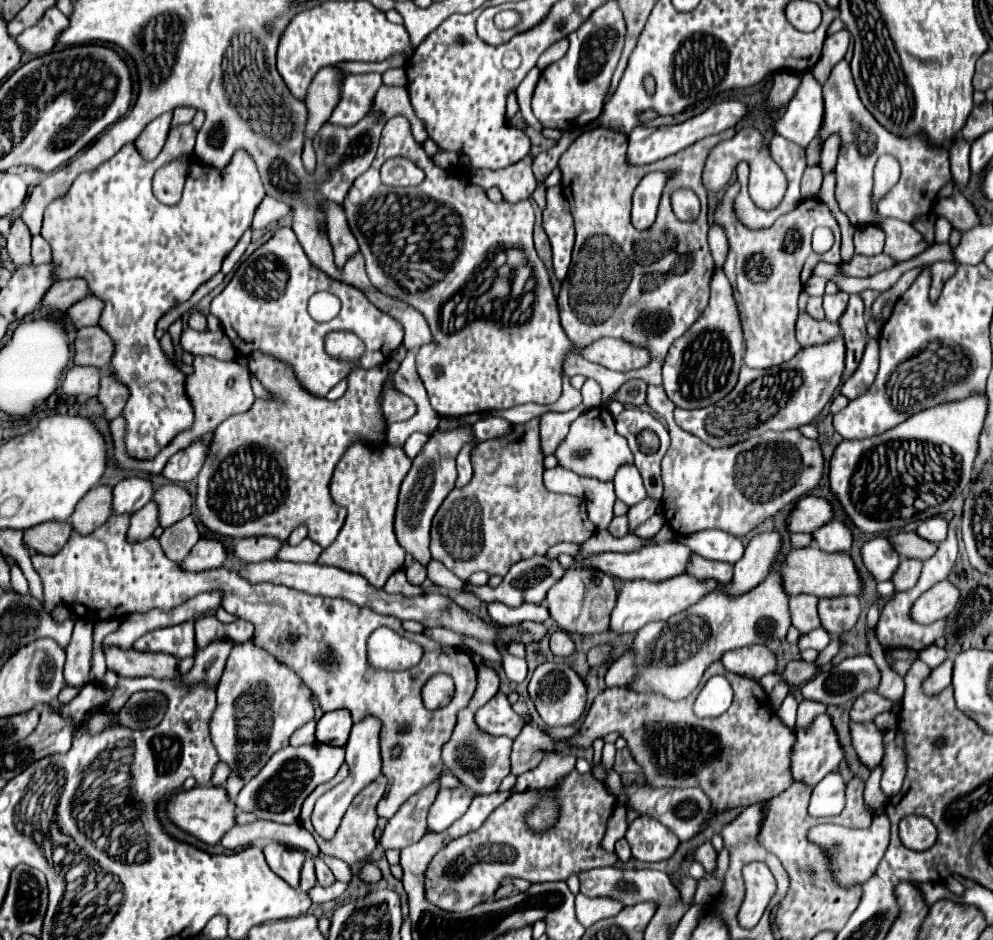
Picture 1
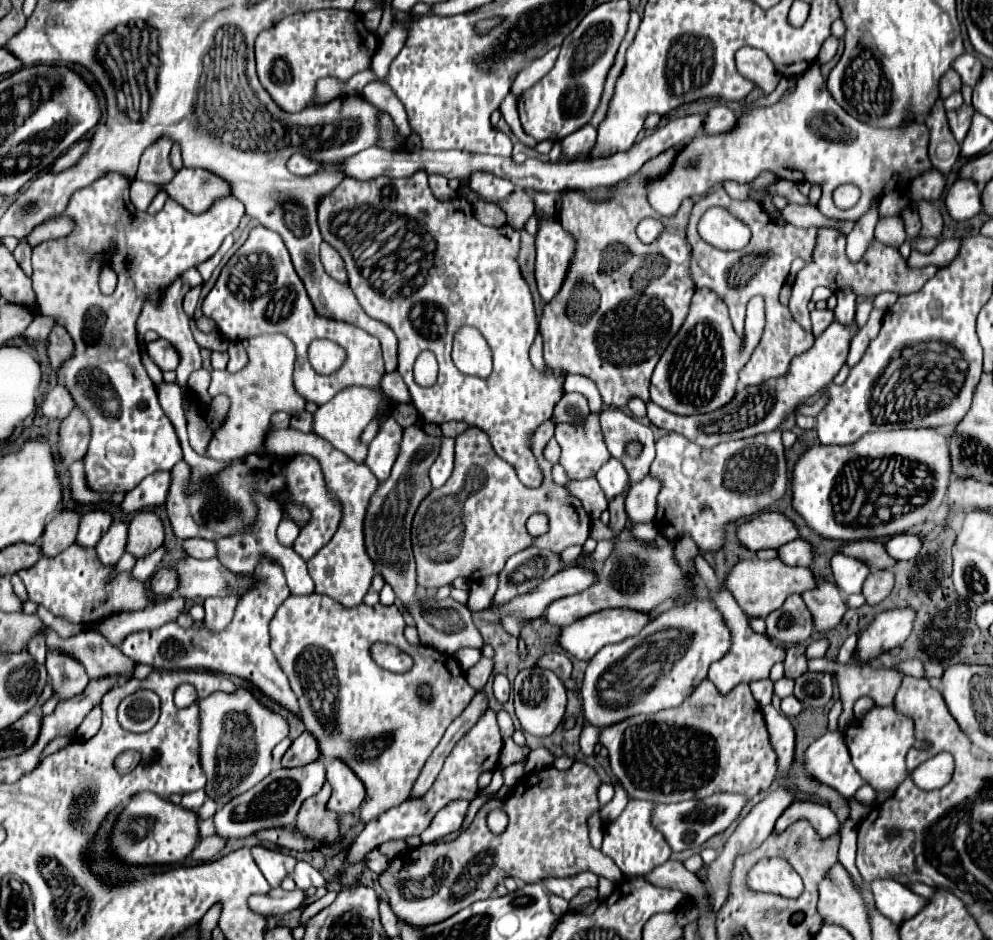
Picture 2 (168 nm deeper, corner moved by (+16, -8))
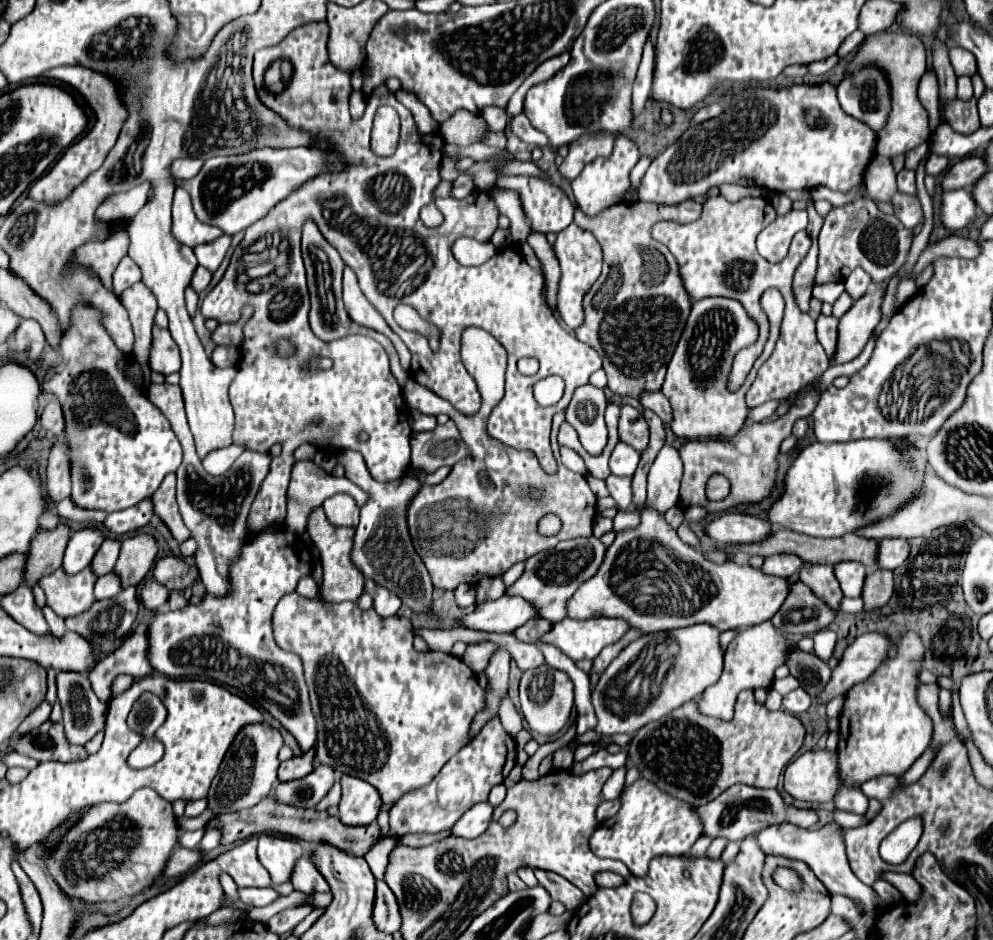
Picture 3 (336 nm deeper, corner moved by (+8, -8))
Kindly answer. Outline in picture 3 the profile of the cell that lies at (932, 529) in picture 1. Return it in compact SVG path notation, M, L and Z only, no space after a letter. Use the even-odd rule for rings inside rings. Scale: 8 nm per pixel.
M884 539L878 543L876 565L880 569L896 569L910 557L910 545L906 539Z

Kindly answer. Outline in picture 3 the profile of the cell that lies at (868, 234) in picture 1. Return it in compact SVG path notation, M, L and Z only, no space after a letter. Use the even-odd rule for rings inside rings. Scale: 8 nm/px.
M874 155L872 163L864 171L864 183L872 199L890 201L896 193L896 171L890 159L882 155Z

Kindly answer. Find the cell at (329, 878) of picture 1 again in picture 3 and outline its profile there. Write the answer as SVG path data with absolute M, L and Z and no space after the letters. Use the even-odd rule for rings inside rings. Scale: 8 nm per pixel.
M302 855L292 871L292 885L294 891L302 891L302 893L314 893L314 891L330 891L326 879L320 875L320 871L314 867L314 863Z

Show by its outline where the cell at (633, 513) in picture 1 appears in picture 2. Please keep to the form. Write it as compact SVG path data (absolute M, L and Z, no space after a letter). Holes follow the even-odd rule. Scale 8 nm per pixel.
M650 475L634 483L626 495L626 515L632 523L650 523L656 515L656 495L660 483Z

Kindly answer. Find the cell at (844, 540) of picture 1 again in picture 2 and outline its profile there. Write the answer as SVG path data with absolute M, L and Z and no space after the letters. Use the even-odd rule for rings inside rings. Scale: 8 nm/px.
M794 539L780 547L780 559L788 565L810 567L814 561L814 547L804 539Z

